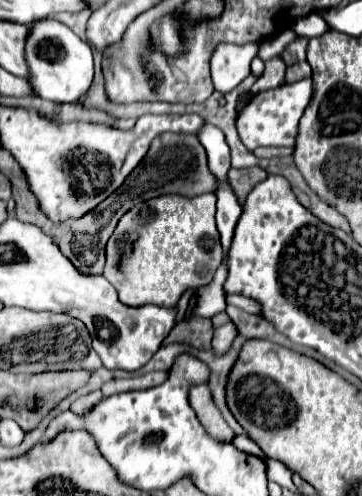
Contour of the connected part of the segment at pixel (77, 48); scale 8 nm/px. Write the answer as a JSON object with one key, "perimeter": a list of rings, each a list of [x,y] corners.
{"perimeter":[[[47,18],[47,20],[37,20],[33,26],[29,26],[31,32],[27,34],[27,66],[31,68],[31,76],[27,78],[27,82],[31,84],[31,88],[35,88],[35,96],[41,96],[45,100],[51,102],[75,102],[79,100],[91,86],[93,80],[93,56],[91,56],[91,48],[87,42],[83,42],[67,24]]]}

